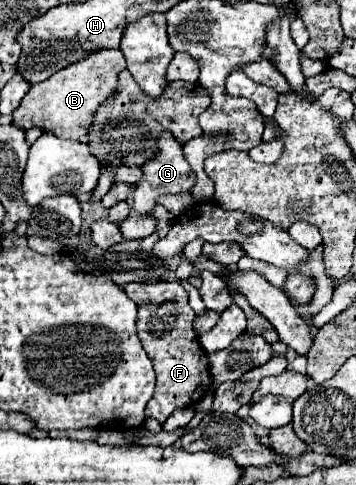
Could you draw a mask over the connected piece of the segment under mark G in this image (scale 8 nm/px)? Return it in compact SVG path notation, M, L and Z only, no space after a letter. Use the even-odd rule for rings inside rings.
M161 132L161 138L157 140L157 152L151 160L147 160L141 166L141 172L143 172L143 176L133 190L133 210L137 214L149 214L157 204L157 196L189 192L195 184L193 170L189 168L189 162L183 156L183 146L175 140L175 136L171 132Z

